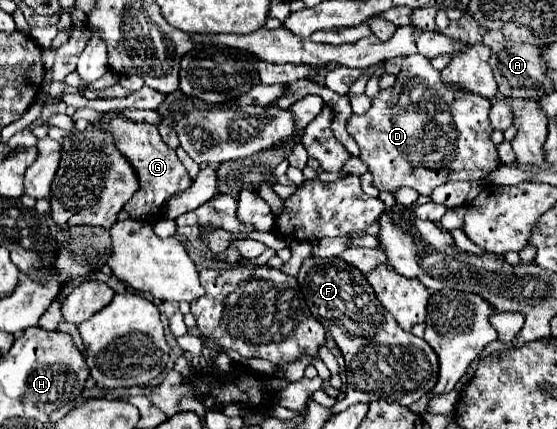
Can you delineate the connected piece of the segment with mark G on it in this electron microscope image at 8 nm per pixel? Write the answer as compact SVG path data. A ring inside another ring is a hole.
M77 109L75 111L75 119L85 119L85 121L89 121L89 127L95 127L95 129L99 129L103 133L109 133L113 137L113 143L115 143L117 151L131 163L131 167L137 173L139 189L125 203L123 209L135 221L155 221L155 219L163 217L163 205L175 193L181 193L191 185L191 177L189 177L187 169L183 167L183 163L179 161L175 151L161 141L159 131L157 131L155 125L151 125L151 123L135 123L135 121L131 121L127 117L121 117L121 115L115 115L107 123L103 123L103 115L105 113L99 113L95 109Z

